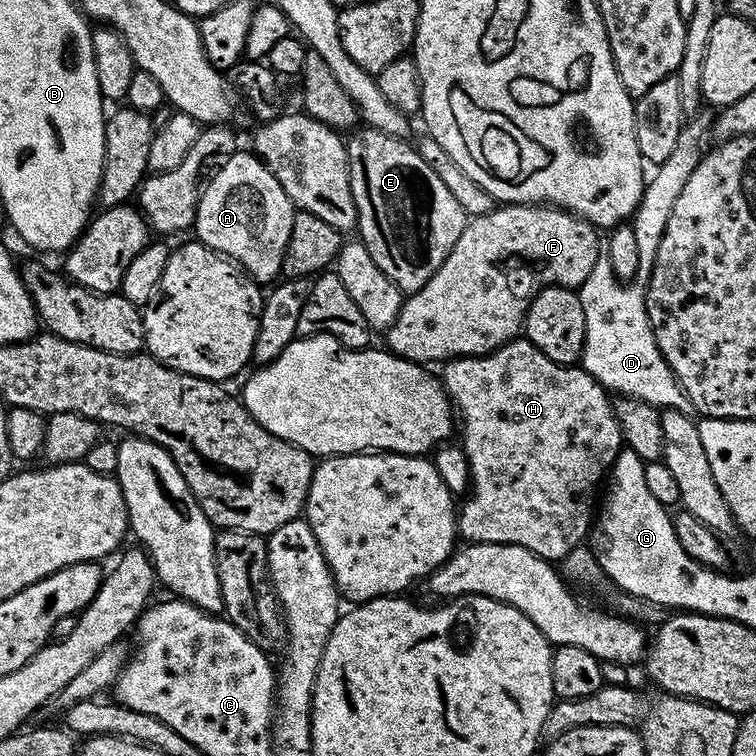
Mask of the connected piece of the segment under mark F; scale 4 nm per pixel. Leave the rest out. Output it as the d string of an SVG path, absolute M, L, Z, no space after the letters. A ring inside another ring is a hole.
M547 204L493 207L491 212L473 216L465 223L458 242L454 242L454 250L446 254L446 262L438 266L434 278L405 299L398 318L386 329L387 351L425 366L493 352L521 335L528 307L543 288L579 289L601 255L602 236L596 225L573 212Z

